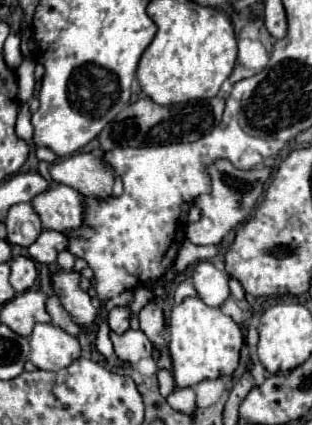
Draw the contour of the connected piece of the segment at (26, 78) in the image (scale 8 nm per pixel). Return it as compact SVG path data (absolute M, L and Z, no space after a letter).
M24 59L24 63L16 69L18 73L18 87L20 87L20 101L22 103L28 103L31 98L33 98L34 90L36 87L36 79L34 79L34 59Z

